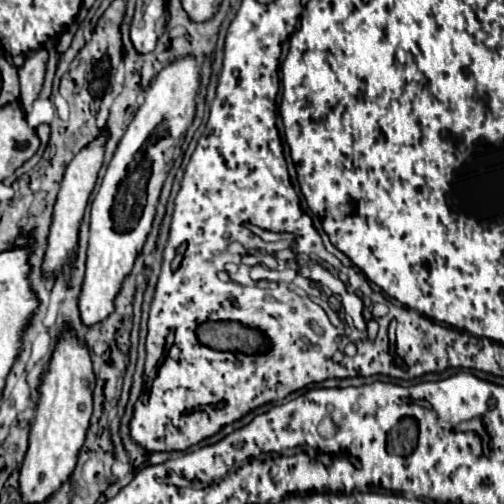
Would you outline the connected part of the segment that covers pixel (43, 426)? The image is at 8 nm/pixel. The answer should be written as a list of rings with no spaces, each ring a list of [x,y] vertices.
[[[71,331],[63,333],[53,353],[51,365],[47,369],[47,379],[41,385],[41,401],[37,405],[35,421],[31,425],[31,435],[29,435],[29,449],[21,467],[19,489],[25,501],[29,503],[45,501],[45,497],[53,495],[73,471],[93,411],[93,401],[91,401],[93,387],[95,387],[95,375],[91,369],[91,357],[87,347],[77,341],[75,333]]]

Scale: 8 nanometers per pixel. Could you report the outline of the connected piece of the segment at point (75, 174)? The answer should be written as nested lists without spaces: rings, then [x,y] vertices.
[[[105,135],[95,139],[81,153],[77,153],[75,159],[67,165],[65,177],[61,181],[61,191],[59,191],[59,197],[57,197],[57,203],[55,203],[55,211],[53,211],[53,223],[51,223],[51,233],[49,233],[49,247],[47,247],[45,265],[43,265],[45,277],[49,277],[49,279],[53,279],[59,269],[63,269],[65,261],[71,257],[69,253],[77,249],[77,231],[79,231],[79,225],[81,225],[81,219],[83,219],[83,211],[85,211],[87,199],[89,199],[91,191],[93,191],[99,167],[103,163],[105,139],[107,139]]]

